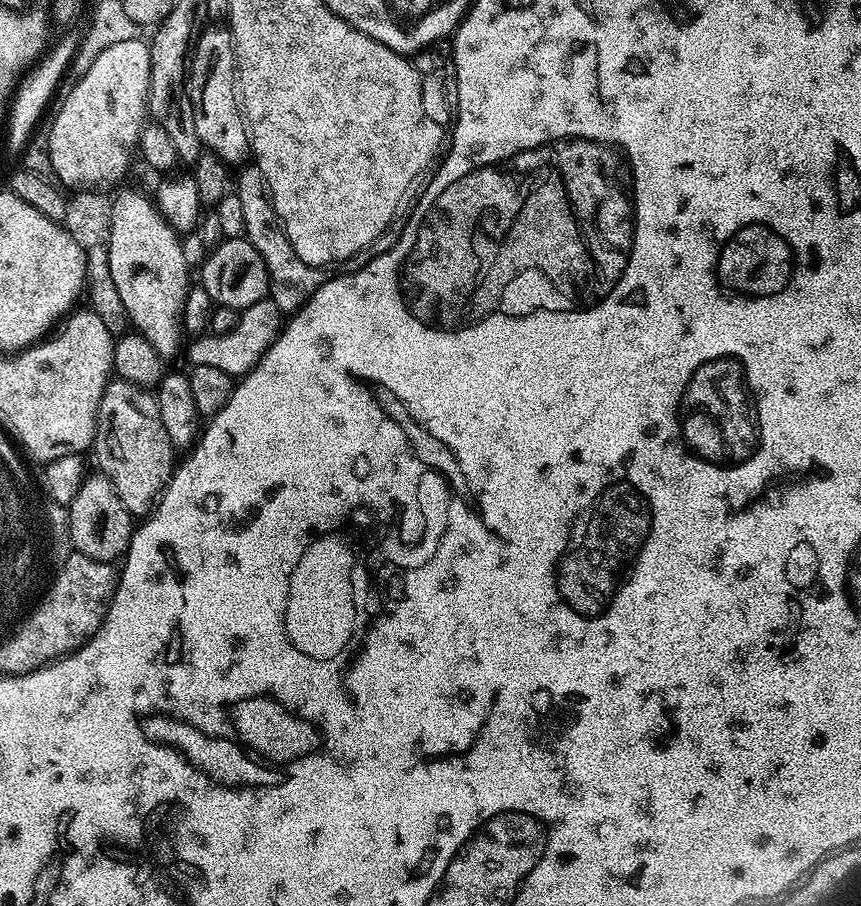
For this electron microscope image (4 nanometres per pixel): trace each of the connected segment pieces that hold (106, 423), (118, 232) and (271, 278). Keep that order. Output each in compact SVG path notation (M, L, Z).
M119 378L109 379L104 388L102 402L96 415L96 434L93 440L92 454L100 466L99 471L111 478L116 493L126 506L129 513L136 518L142 518L150 512L155 500L159 497L172 476L172 469L176 465L175 445L170 442L166 428L158 414L157 402L153 393L147 387L140 387L134 382Z
M123 188L111 197L106 241L110 275L122 297L122 306L126 306L131 327L154 346L160 357L169 358L180 348L190 267L183 257L181 237L160 212L155 199L136 188Z
M255 162L239 169L234 180L234 194L242 202L242 211L246 217L246 230L244 236L262 254L262 262L266 262L268 271L268 296L278 306L281 314L295 314L300 307L330 279L328 268L319 268L313 264L302 262L298 254L294 254L294 246L286 238L280 221L276 218L276 211L272 205L272 197L268 191L268 183L264 180L262 170Z

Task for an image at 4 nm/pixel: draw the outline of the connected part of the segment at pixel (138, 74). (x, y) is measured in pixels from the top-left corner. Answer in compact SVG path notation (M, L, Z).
M140 38L110 45L98 54L90 70L73 84L64 105L56 112L52 126L47 129L50 162L53 163L52 175L65 189L115 189L132 164L132 152L134 156L140 143L140 130L146 123L144 111L147 113L150 108L150 47Z

